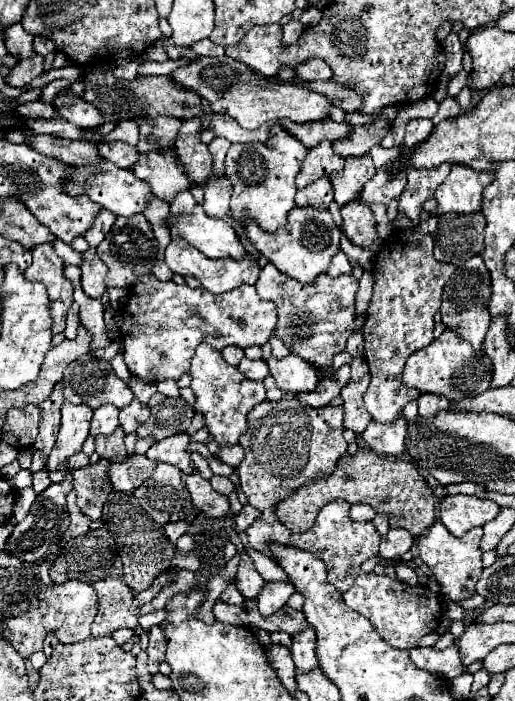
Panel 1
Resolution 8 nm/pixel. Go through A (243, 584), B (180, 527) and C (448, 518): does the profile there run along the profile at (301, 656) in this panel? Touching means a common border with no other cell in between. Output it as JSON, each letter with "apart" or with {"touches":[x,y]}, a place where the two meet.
{"A":"apart","B":"apart","C":"apart"}

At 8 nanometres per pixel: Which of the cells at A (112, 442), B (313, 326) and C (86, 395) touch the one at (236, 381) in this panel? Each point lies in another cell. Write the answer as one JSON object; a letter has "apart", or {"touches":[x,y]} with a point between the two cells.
{"A":"apart","B":"apart","C":"apart"}

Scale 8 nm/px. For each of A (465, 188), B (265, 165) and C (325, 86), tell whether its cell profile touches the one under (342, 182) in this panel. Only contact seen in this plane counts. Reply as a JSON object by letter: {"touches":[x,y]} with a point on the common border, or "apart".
{"A":"apart","B":"apart","C":"apart"}

